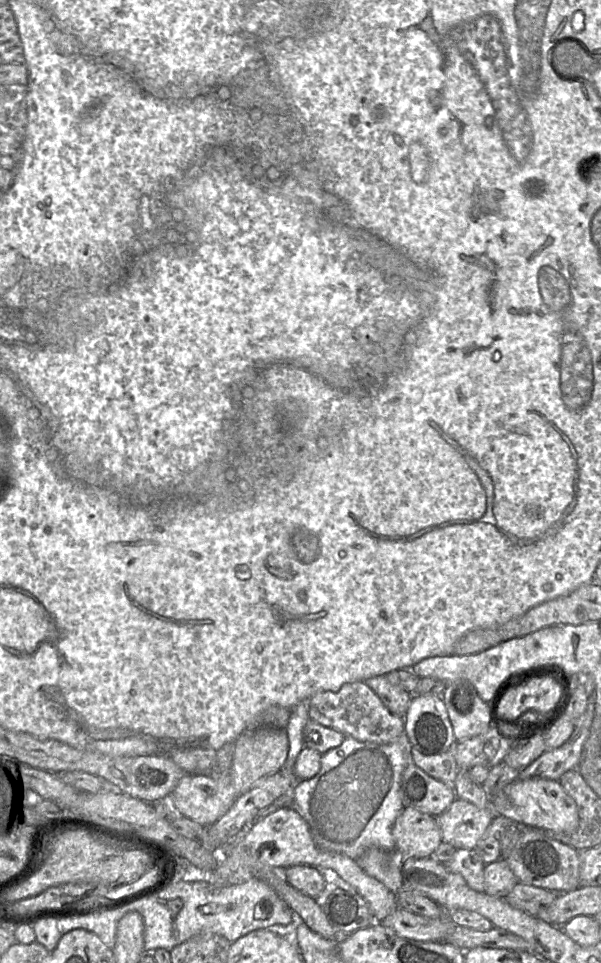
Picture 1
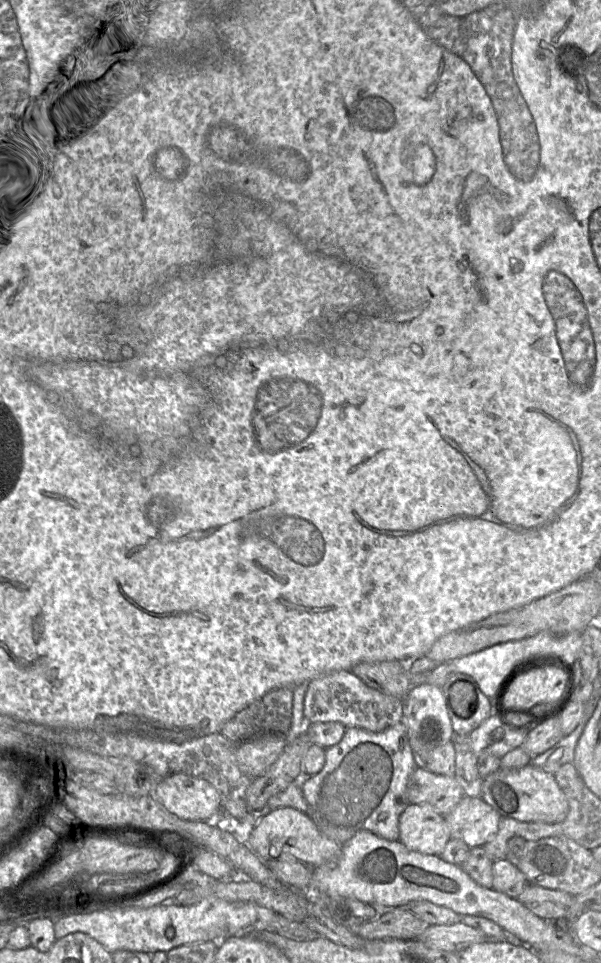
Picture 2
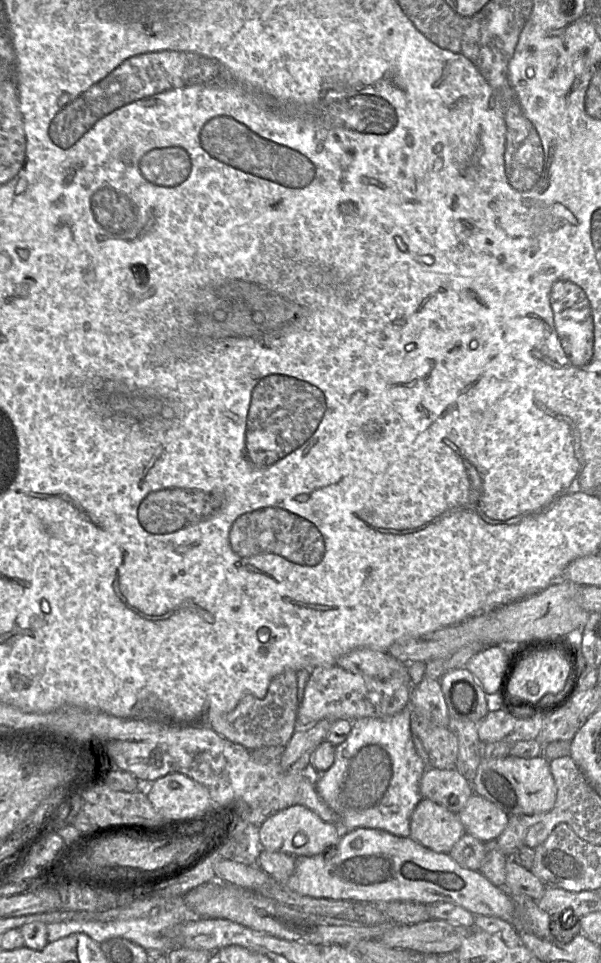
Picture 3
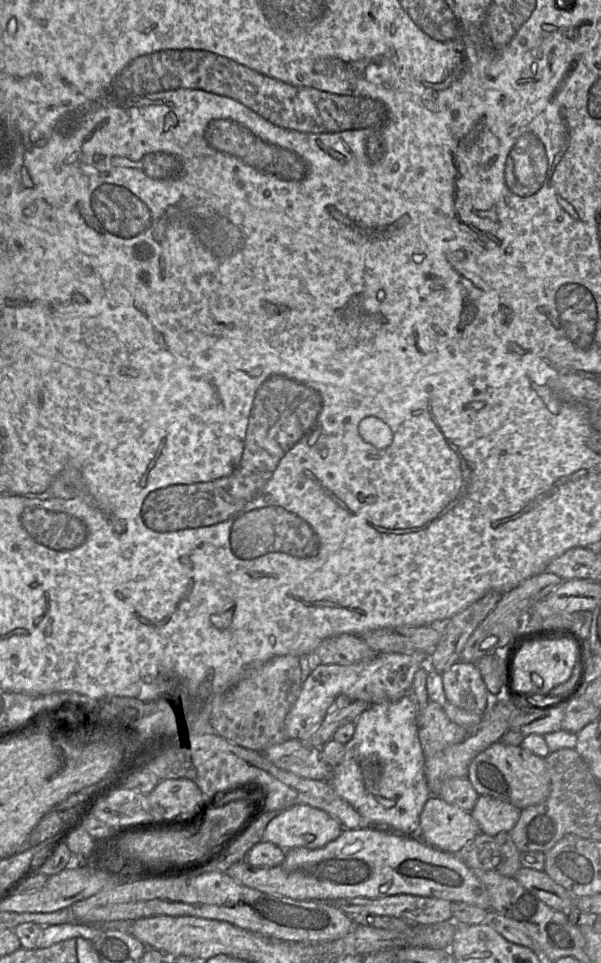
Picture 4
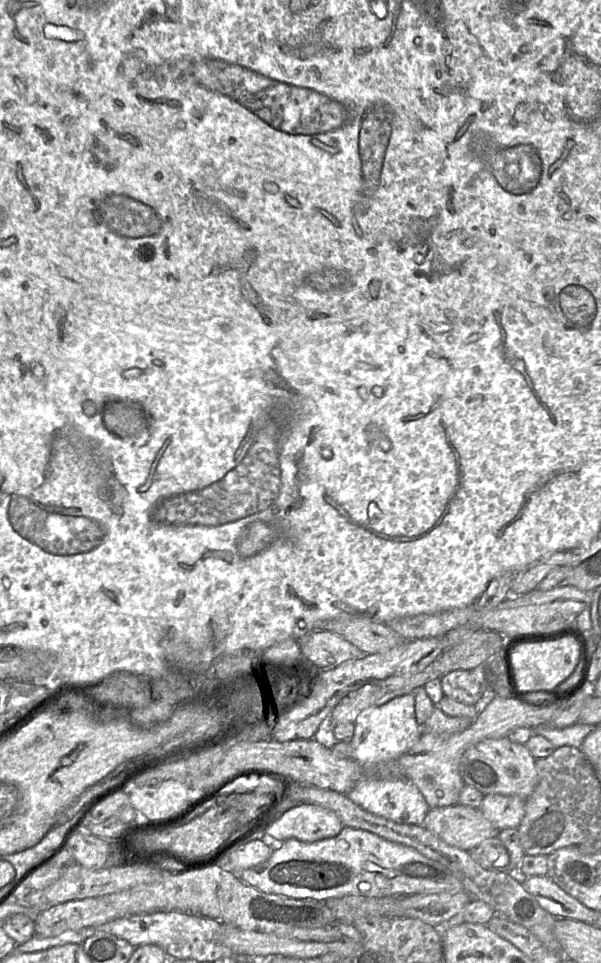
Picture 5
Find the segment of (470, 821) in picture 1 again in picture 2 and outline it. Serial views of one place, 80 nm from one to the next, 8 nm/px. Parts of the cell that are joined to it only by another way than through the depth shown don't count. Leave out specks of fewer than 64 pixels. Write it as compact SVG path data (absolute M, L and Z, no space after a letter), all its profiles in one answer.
M464 796L455 808L444 815L445 821L450 829L452 839L460 839L470 848L483 846L491 840L499 828L501 815L481 797Z

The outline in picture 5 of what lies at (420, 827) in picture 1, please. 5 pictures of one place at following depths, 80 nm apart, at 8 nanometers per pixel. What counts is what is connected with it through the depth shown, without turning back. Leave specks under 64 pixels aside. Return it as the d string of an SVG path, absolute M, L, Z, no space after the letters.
M460 804L429 808L423 826L448 845L467 852L498 834L479 809Z

